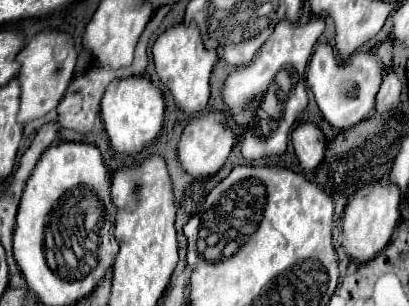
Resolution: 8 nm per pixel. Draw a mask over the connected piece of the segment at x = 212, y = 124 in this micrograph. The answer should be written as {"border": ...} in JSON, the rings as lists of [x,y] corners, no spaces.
{"border":[[[208,112],[206,116],[196,116],[190,120],[190,124],[184,128],[182,138],[178,142],[178,160],[186,174],[194,178],[214,176],[226,162],[232,146],[234,146],[234,134],[226,124],[226,118],[222,112]]]}

